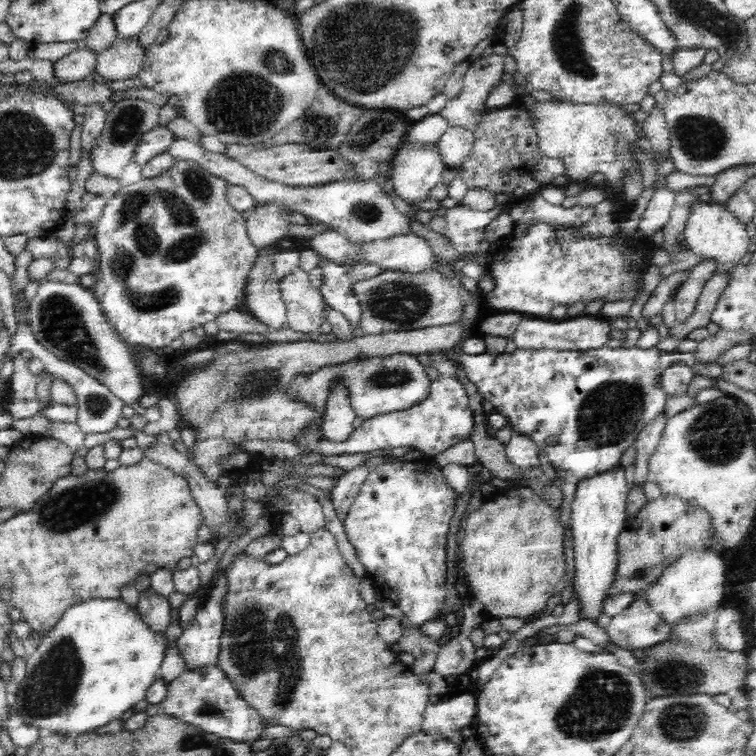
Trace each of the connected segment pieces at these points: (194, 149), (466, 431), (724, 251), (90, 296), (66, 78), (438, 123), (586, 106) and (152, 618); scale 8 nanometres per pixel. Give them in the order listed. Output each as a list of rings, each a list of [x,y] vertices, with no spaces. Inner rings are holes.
[[[176,137],[175,144],[167,152],[175,160],[196,160],[196,163],[207,168],[212,175],[220,176],[220,179],[227,181],[229,186],[244,187],[259,205],[274,203],[281,207],[286,206],[288,210],[306,215],[313,222],[328,224],[330,229],[345,236],[345,240],[353,246],[362,246],[400,234],[412,233],[409,218],[398,211],[394,206],[394,200],[384,192],[376,180],[369,179],[368,182],[336,180],[314,187],[287,186],[283,183],[270,182],[252,173],[236,160],[228,159],[223,154],[208,152],[203,146],[188,140]]]
[[[440,376],[430,384],[428,398],[414,404],[407,410],[392,412],[366,419],[343,443],[335,443],[326,438],[316,441],[312,453],[330,456],[333,454],[360,454],[378,449],[404,448],[409,446],[420,450],[423,456],[434,457],[451,446],[466,441],[472,434],[474,413],[470,410],[469,396],[458,378]]]
[[[706,196],[696,200],[690,208],[690,215],[685,222],[685,244],[703,260],[717,260],[719,264],[732,262],[734,266],[741,263],[742,257],[748,252],[750,237],[746,225],[738,221],[726,208],[716,202],[709,202]]]
[[[46,278],[36,281],[43,282],[31,300],[29,316],[32,332],[40,344],[54,356],[78,365],[86,374],[108,386],[126,405],[139,402],[145,393],[134,351],[119,340],[94,293],[80,284],[48,282]]]
[[[81,43],[77,49],[53,62],[53,75],[66,83],[86,79],[94,72],[97,58],[98,54]]]
[[[440,114],[426,115],[414,122],[408,130],[405,142],[408,145],[436,145],[446,133],[449,124]]]
[[[556,99],[554,102],[534,102],[532,110],[540,149],[545,157],[563,160],[566,164],[565,177],[569,182],[586,182],[590,174],[602,172],[612,188],[623,190],[627,186],[624,172],[628,168],[638,168],[630,142],[642,136],[642,124],[624,114],[618,103],[578,103]]]
[[[151,586],[145,591],[139,591],[135,608],[139,611],[144,623],[157,634],[165,633],[172,622],[170,613],[173,608],[168,598],[158,595]]]

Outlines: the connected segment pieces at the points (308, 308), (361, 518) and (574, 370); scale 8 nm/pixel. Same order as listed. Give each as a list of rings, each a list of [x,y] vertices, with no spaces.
[[[300,268],[295,269],[293,274],[286,276],[279,282],[282,289],[282,298],[286,303],[287,308],[287,326],[302,332],[302,334],[320,334],[320,326],[326,323],[326,315],[324,308],[327,302],[324,300],[319,289],[312,287],[309,282],[309,276]]]
[[[432,459],[404,462],[388,462],[386,460],[385,463],[379,463],[368,472],[364,484],[360,487],[360,492],[356,495],[354,502],[348,509],[347,515],[343,518],[346,538],[354,546],[358,560],[362,562],[362,566],[365,568],[366,576],[372,579],[372,584],[380,592],[383,599],[390,599],[402,610],[402,613],[406,615],[406,619],[410,621],[410,625],[414,629],[419,629],[420,625],[446,614],[444,611],[444,604],[446,604],[446,536],[448,536],[450,522],[454,518],[454,512],[456,512],[455,502],[455,490],[452,490],[450,483],[447,482],[447,478],[442,474],[442,469],[438,468]]]
[[[606,346],[586,352],[519,347],[514,354],[504,352],[500,356],[490,356],[487,352],[472,356],[448,350],[447,359],[455,366],[461,366],[467,379],[475,385],[485,400],[493,404],[494,412],[508,419],[513,432],[531,438],[539,450],[548,457],[555,470],[567,470],[577,480],[618,468],[624,450],[633,444],[646,425],[653,422],[657,415],[665,412],[667,396],[659,383],[659,376],[663,370],[672,364],[684,363],[692,367],[696,376],[722,376],[720,364],[698,364],[695,352],[681,353],[678,349],[660,352],[657,347],[642,350]]]

